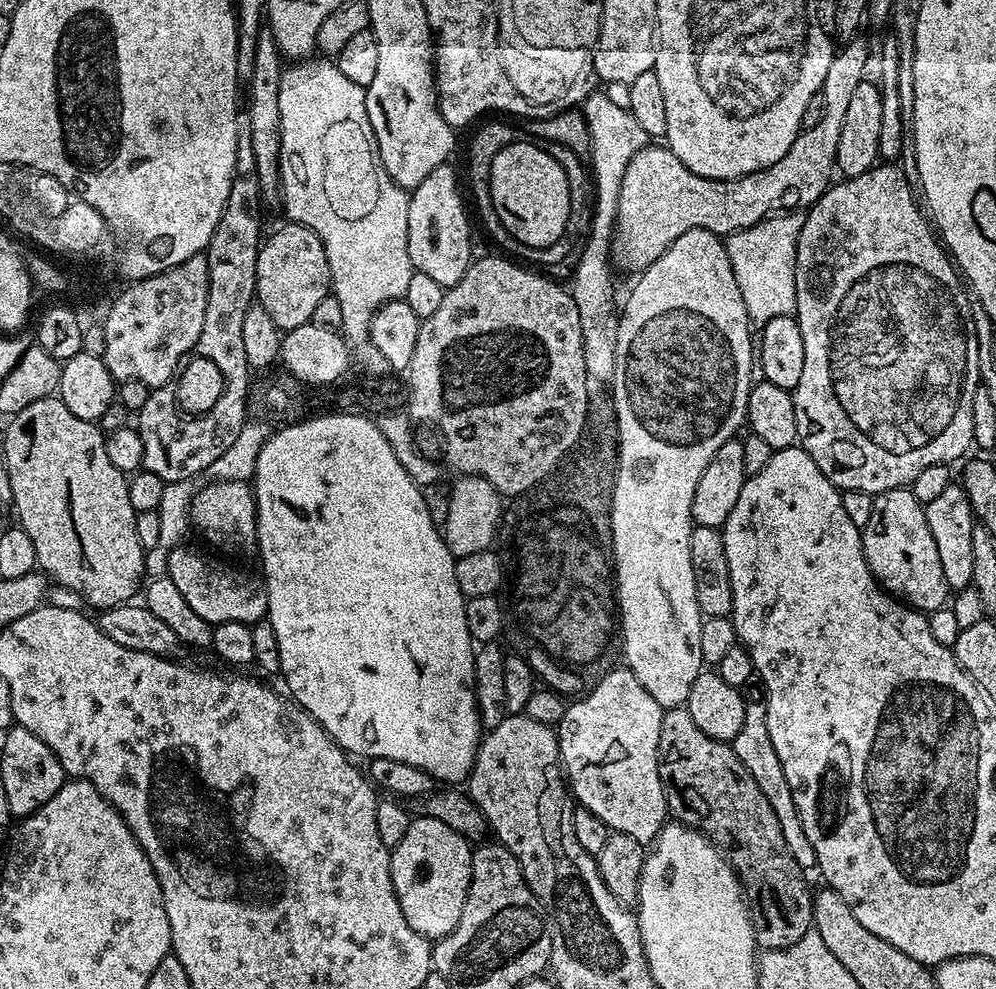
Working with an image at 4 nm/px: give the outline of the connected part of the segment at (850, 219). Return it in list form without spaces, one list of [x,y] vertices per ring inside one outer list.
[[[880,162],[866,174],[849,176],[839,182],[833,183],[822,194],[822,198],[818,198],[818,202],[807,209],[804,225],[798,234],[794,315],[802,330],[802,346],[806,349],[806,358],[802,362],[802,378],[798,378],[798,386],[792,392],[794,418],[798,418],[796,439],[799,447],[804,448],[806,454],[814,458],[814,462],[818,462],[818,470],[822,470],[822,474],[826,474],[826,478],[830,478],[830,482],[837,488],[875,494],[909,487],[914,478],[918,478],[918,474],[926,470],[926,466],[951,465],[952,460],[959,456],[969,455],[968,448],[973,447],[974,394],[980,384],[978,338],[975,336],[974,318],[971,317],[969,293],[949,253],[934,235],[918,200],[916,205],[916,200],[912,197],[914,186],[906,180],[901,165],[896,162]]]

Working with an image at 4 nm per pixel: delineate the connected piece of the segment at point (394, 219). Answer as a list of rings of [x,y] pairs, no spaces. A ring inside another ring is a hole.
[[[305,58],[291,66],[285,67],[282,74],[282,82],[278,86],[280,95],[280,204],[287,219],[293,224],[302,224],[309,228],[326,248],[326,258],[330,262],[330,274],[332,275],[331,295],[338,298],[342,306],[342,335],[348,342],[349,349],[360,352],[369,351],[370,321],[372,315],[386,302],[391,300],[403,300],[410,275],[408,263],[408,197],[409,193],[400,189],[397,184],[386,174],[386,170],[380,165],[380,156],[376,152],[376,139],[374,130],[370,126],[370,118],[366,114],[366,90],[358,86],[358,82],[350,82],[350,78],[342,75],[342,70],[328,58]]]

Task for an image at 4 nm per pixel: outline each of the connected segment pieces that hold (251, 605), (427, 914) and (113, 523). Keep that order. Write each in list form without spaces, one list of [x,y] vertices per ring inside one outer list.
[[[181,546],[175,548],[168,555],[166,574],[178,586],[182,598],[199,614],[206,618],[210,625],[222,622],[242,622],[243,624],[257,624],[268,614],[268,590],[263,579],[255,580],[244,572],[239,572],[232,563],[219,555],[207,556],[196,548]]]
[[[416,816],[413,819],[410,830],[406,830],[402,837],[402,842],[398,842],[398,846],[391,849],[390,862],[396,897],[402,906],[402,914],[406,914],[406,922],[410,922],[410,930],[422,934],[430,942],[435,942],[443,936],[449,936],[454,926],[458,926],[458,918],[462,918],[462,906],[466,906],[466,894],[472,881],[473,851],[473,845],[466,837],[450,830],[446,822],[438,822],[438,818],[429,816]]]
[[[55,395],[38,398],[38,402],[30,402],[30,406],[26,406],[26,410],[22,410],[18,415],[11,417],[7,424],[8,429],[4,432],[4,456],[2,456],[2,462],[8,471],[8,481],[12,491],[10,504],[11,507],[16,507],[16,516],[20,519],[17,520],[19,527],[24,528],[26,534],[30,534],[30,542],[34,542],[34,554],[36,555],[39,571],[47,574],[55,583],[57,580],[62,587],[69,588],[70,591],[84,596],[85,602],[93,604],[96,610],[113,608],[119,604],[129,603],[135,597],[132,595],[139,588],[141,591],[142,581],[145,579],[146,549],[142,546],[142,542],[138,542],[136,511],[134,506],[130,506],[128,476],[120,472],[118,466],[114,466],[114,462],[110,462],[110,457],[106,454],[105,433],[101,432],[93,421],[83,420],[75,416],[75,414],[70,414],[70,410],[66,410],[64,403]]]

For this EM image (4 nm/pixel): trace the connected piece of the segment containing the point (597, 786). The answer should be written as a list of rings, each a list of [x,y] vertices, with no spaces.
[[[625,668],[614,670],[594,694],[573,699],[565,707],[564,717],[558,726],[560,763],[575,803],[602,818],[612,832],[630,834],[630,838],[645,846],[659,837],[670,816],[668,799],[658,774],[658,734],[664,713],[665,709],[646,694],[646,686],[642,686],[642,682],[638,682]]]

